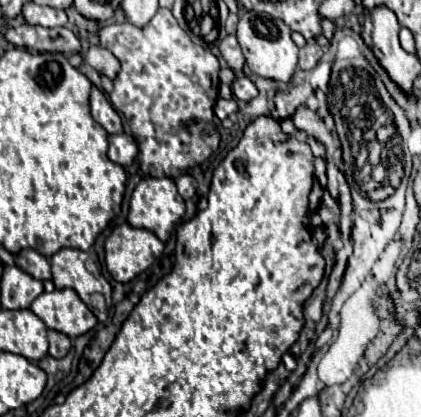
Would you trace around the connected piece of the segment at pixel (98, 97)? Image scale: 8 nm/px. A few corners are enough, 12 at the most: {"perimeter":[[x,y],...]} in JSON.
{"perimeter":[[92,87],[92,117],[108,135],[124,131],[108,97]]}

